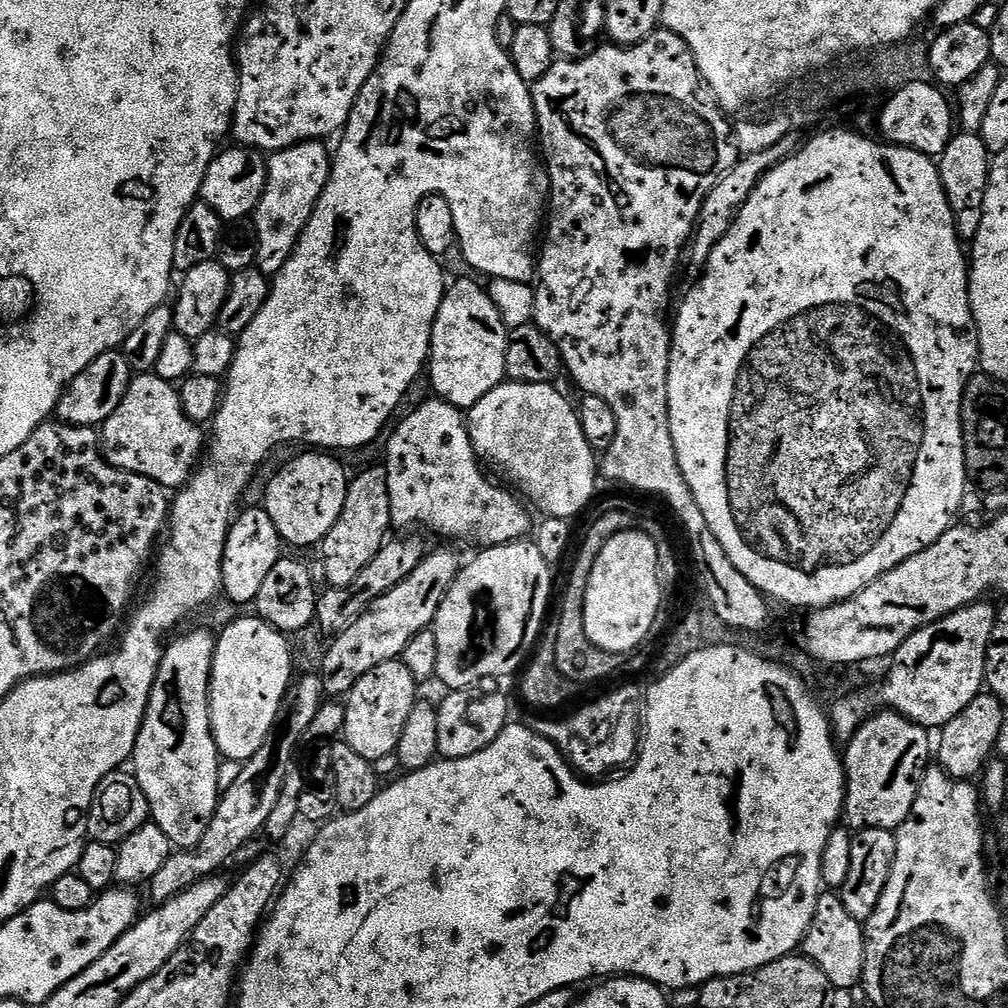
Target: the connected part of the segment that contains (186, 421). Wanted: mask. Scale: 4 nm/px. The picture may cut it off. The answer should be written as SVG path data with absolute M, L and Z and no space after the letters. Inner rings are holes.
M136 374L118 410L102 426L102 451L114 467L179 490L205 455L206 432L185 414L179 391L169 381L155 374Z

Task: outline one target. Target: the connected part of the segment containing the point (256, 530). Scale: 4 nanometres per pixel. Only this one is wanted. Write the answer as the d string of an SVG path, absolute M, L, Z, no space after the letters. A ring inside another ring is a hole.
M263 507L244 508L228 530L222 562L223 595L228 595L236 604L251 605L255 602L258 590L262 590L262 584L266 582L266 576L282 558L280 548L282 549L282 541L270 514Z

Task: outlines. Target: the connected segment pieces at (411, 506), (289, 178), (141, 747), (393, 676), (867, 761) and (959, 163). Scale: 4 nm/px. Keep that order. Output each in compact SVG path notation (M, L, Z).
M431 398L424 405L418 407L418 410L410 417L399 421L396 426L397 428L392 432L392 437L388 440L388 449L385 447L382 452L382 467L388 472L390 514L392 515L392 523L396 528L416 528L421 524L422 527L429 528L436 536L445 536L448 540L477 540L480 546L512 544L516 540L525 539L529 535L528 531L530 533L533 531L534 522L532 524L531 514L524 509L525 501L515 491L512 491L513 493L503 492L498 485L491 484L484 477L484 472L480 469L481 457L478 455L475 445L472 444L472 435L468 432L468 422L461 409L455 408L453 404L448 404L439 398Z
M308 140L305 144L296 144L267 157L268 185L255 210L254 223L260 238L255 267L269 278L282 271L291 258L324 187L328 185L328 179L332 177L334 160L326 145L318 140Z
M192 632L189 636L177 635L176 641L169 643L164 649L164 655L160 657L160 665L156 667L156 681L152 687L152 693L148 699L148 709L144 715L144 721L140 727L140 733L136 739L136 751L132 753L130 760L131 763L136 763L134 767L134 775L138 786L146 794L148 799L148 811L151 819L157 824L162 830L162 834L166 834L166 838L172 840L173 845L177 849L187 850L188 842L193 840L194 836L197 836L199 840L204 837L206 830L208 829L208 821L211 820L212 816L216 813L216 806L220 802L222 791L219 788L219 768L222 763L222 757L220 751L216 749L216 739L212 733L212 709L210 707L210 685L212 683L212 659L216 654L216 641L215 635L211 636L208 632Z
M403 659L386 661L382 662L380 666L375 666L374 670L370 670L368 674L358 681L346 696L345 724L342 733L346 743L355 752L362 754L362 758L373 762L381 762L380 760L386 759L388 755L391 757L395 753L397 746L400 745L402 730L418 703L416 687L418 687L418 681L408 667L404 665Z
M880 710L858 728L846 750L848 753L845 751L842 759L846 773L847 827L895 830L905 824L934 756L934 752L926 752L926 738L902 736L902 716Z
M961 131L953 135L947 150L940 157L938 167L943 180L944 192L956 215L956 228L961 239L972 241L979 237L984 217L985 192L988 189L992 153L988 143L979 133Z

